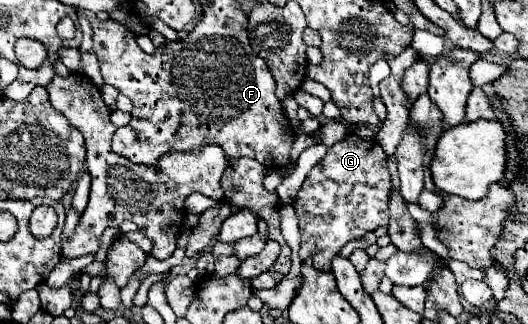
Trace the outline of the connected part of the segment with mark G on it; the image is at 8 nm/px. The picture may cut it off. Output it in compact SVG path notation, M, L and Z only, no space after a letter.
M350 133L346 139L338 141L336 145L328 147L326 157L308 173L296 201L294 211L300 221L300 259L308 259L312 255L316 269L330 271L332 257L338 255L338 251L354 241L364 237L366 233L374 231L380 225L388 225L388 195L390 195L390 173L386 167L386 153L380 147L376 139L362 139L356 133Z

